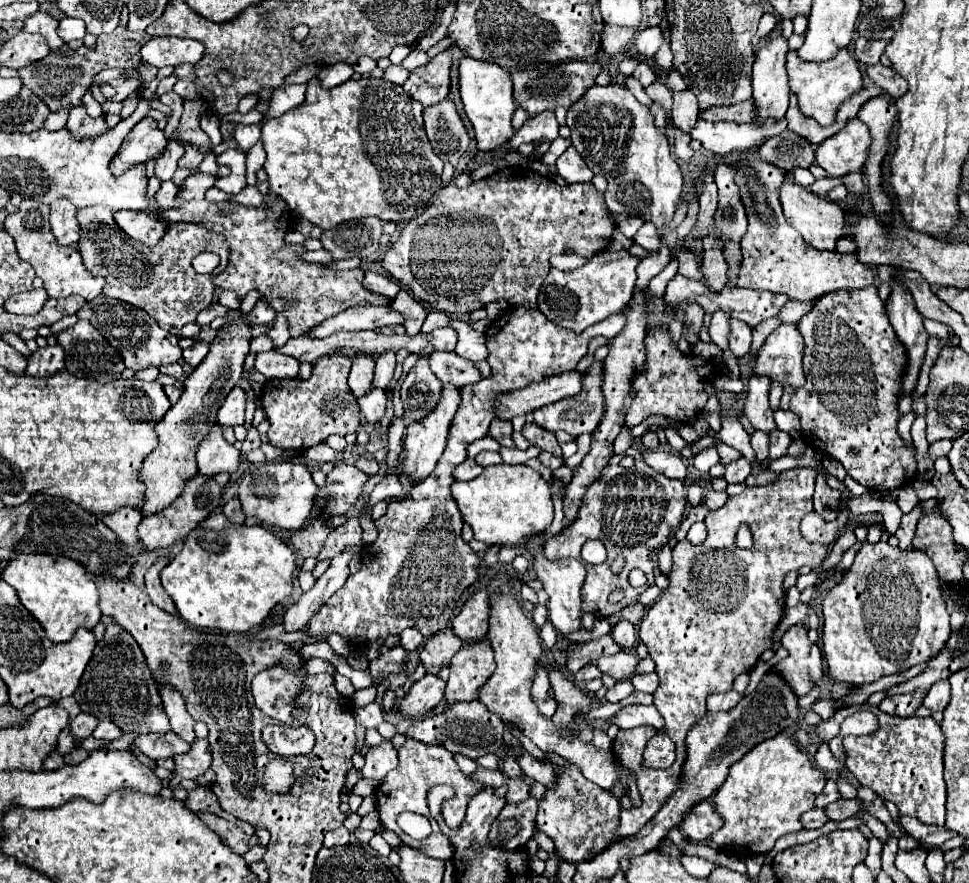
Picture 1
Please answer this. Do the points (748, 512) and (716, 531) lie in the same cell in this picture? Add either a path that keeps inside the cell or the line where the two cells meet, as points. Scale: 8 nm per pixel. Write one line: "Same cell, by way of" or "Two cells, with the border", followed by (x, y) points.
Same cell, by way of (730, 518)

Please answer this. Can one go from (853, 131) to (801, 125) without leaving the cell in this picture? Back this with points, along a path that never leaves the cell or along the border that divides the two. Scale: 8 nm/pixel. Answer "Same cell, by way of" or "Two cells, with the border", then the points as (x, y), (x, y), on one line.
Two cells, with the border (816, 146), (819, 146), (821, 143), (823, 143), (825, 139), (832, 137), (834, 133)

